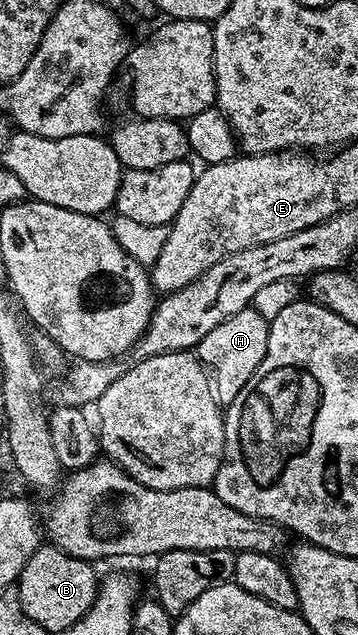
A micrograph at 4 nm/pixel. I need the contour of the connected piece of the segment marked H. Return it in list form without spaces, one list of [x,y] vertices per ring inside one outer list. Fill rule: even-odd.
[[[249,305],[238,313],[226,317],[222,325],[210,329],[206,337],[194,348],[195,354],[204,364],[208,378],[212,381],[212,392],[222,409],[226,409],[242,393],[242,385],[254,377],[254,369],[262,365],[262,357],[266,357],[266,341],[268,340],[269,319],[262,317],[256,308]]]

